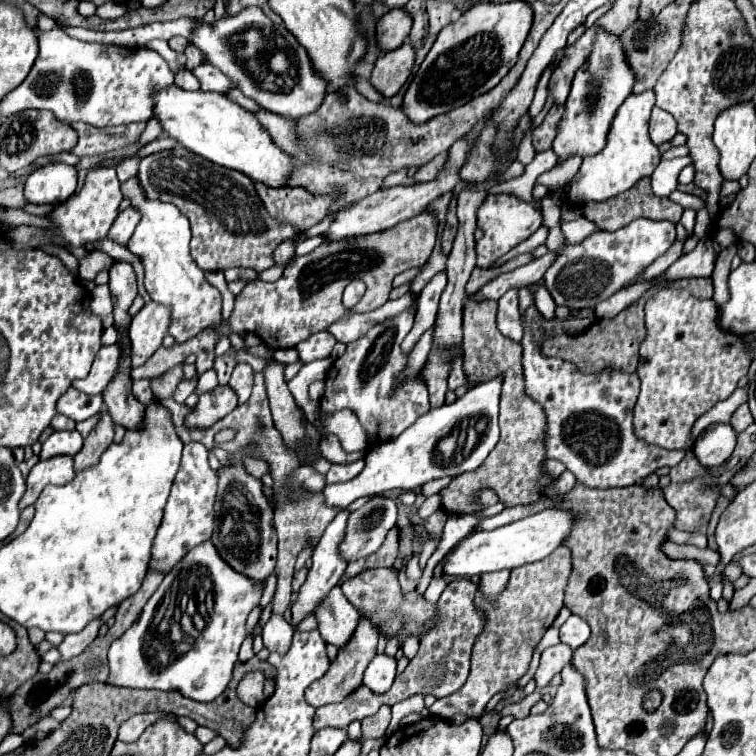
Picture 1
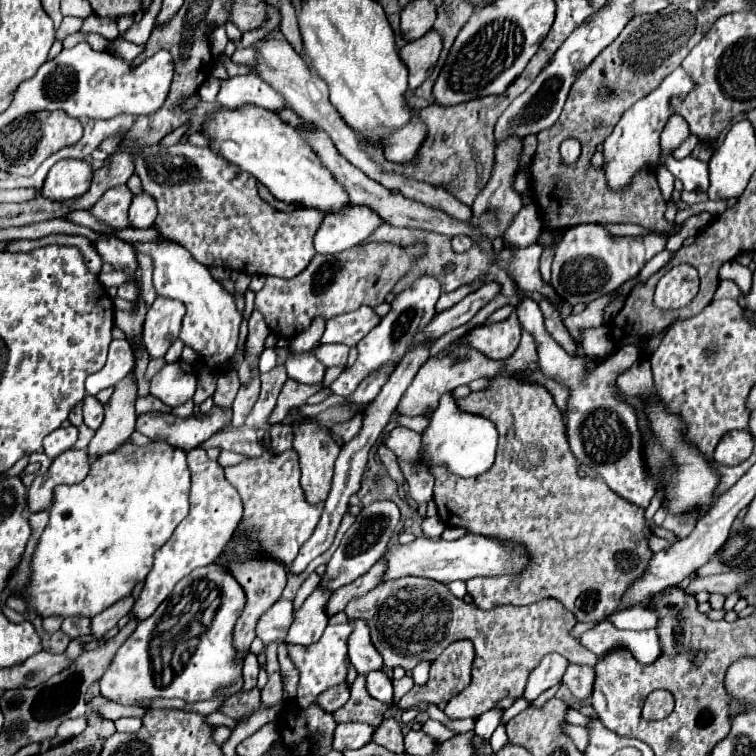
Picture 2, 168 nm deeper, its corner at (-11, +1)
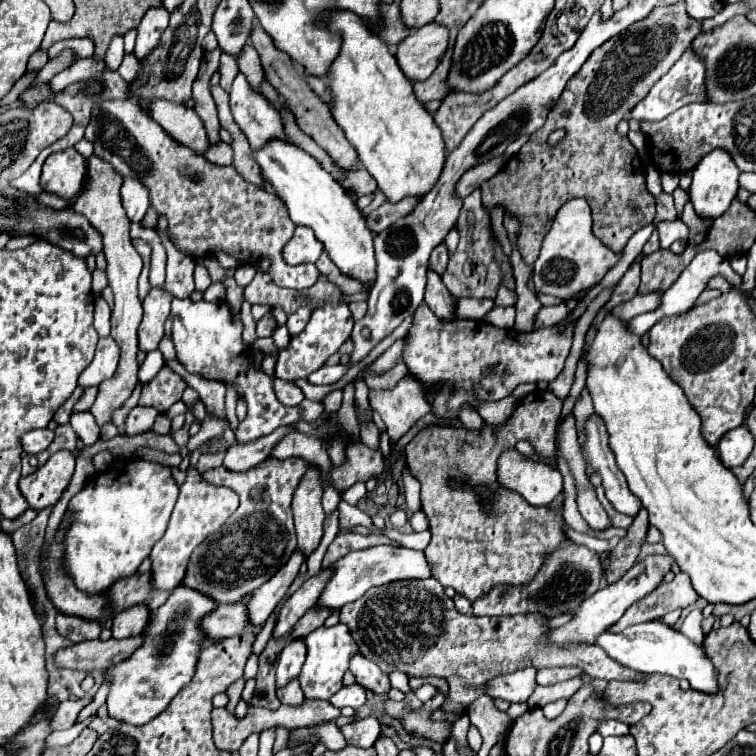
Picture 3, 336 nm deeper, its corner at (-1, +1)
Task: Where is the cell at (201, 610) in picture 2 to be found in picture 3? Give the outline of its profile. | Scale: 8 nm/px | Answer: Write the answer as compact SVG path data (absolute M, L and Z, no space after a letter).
M180 584L170 592L168 600L154 610L150 622L146 624L142 632L142 646L126 660L104 670L104 680L110 686L106 698L110 716L122 718L126 724L140 726L164 712L170 700L194 678L200 648L208 638L200 624L206 614L216 610L216 606L218 604L210 596L186 584Z

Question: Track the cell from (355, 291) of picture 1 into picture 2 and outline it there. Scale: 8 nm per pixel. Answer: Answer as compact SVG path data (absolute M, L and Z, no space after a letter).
M360 306L354 312L338 314L326 320L326 330L320 338L320 344L348 344L356 346L380 318L372 312L370 306Z

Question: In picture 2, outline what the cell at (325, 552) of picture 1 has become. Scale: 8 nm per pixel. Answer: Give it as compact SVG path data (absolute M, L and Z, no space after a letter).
M316 588L306 598L302 608L294 616L294 624L288 630L286 644L310 646L310 644L320 640L320 636L322 636L322 632L328 624L328 616L326 616L324 608L326 608L326 602L328 602L330 594L332 592L328 592L324 588Z

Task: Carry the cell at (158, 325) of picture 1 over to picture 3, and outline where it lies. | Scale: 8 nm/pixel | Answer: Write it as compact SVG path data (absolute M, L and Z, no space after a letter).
M152 288L150 294L144 298L144 318L138 328L138 346L144 352L152 352L158 348L164 336L164 324L170 316L170 300L172 294L164 288Z

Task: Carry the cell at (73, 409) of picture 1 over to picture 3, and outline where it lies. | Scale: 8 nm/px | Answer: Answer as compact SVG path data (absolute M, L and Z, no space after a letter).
M86 410L86 412L74 412L72 418L70 418L70 424L76 432L76 436L86 444L94 444L98 438L100 438L100 430L98 430L98 424L94 420L94 416Z

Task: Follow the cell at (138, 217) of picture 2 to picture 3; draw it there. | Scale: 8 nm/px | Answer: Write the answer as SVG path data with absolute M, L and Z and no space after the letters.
M124 178L120 196L122 196L122 204L124 204L124 210L130 218L130 222L140 222L150 206L146 186L142 186L142 182L138 182L138 178Z

